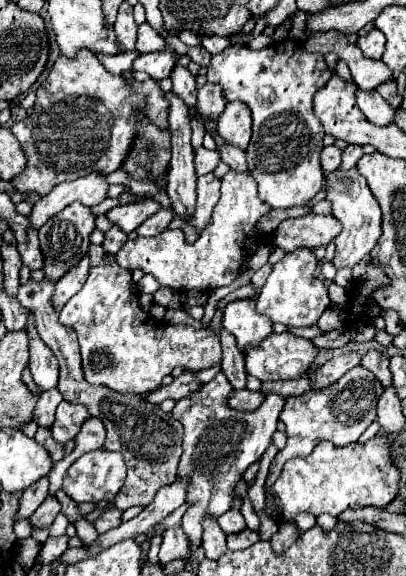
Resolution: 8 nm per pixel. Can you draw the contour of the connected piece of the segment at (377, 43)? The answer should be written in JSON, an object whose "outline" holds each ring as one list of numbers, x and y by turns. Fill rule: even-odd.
{"outline":[[371,29,367,35,357,39,357,45,369,59,381,59,385,51,385,35,381,35,381,31,377,29]]}

